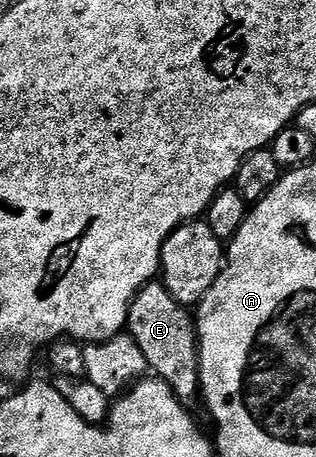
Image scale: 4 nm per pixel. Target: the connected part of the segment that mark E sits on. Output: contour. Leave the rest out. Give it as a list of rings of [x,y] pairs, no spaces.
[[[153,283],[141,289],[128,312],[127,332],[142,347],[149,370],[174,391],[180,401],[191,403],[200,392],[200,342],[198,325],[185,306],[180,305],[164,284]]]

